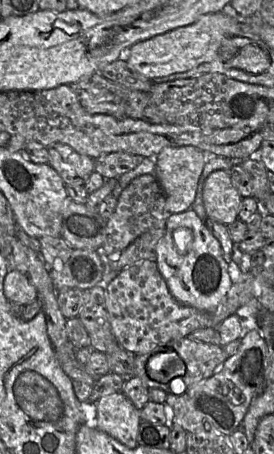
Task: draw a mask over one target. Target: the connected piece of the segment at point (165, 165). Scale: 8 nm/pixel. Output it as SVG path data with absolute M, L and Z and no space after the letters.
M193 146L167 147L158 154L155 175L166 195L168 216L191 209L208 158Z

